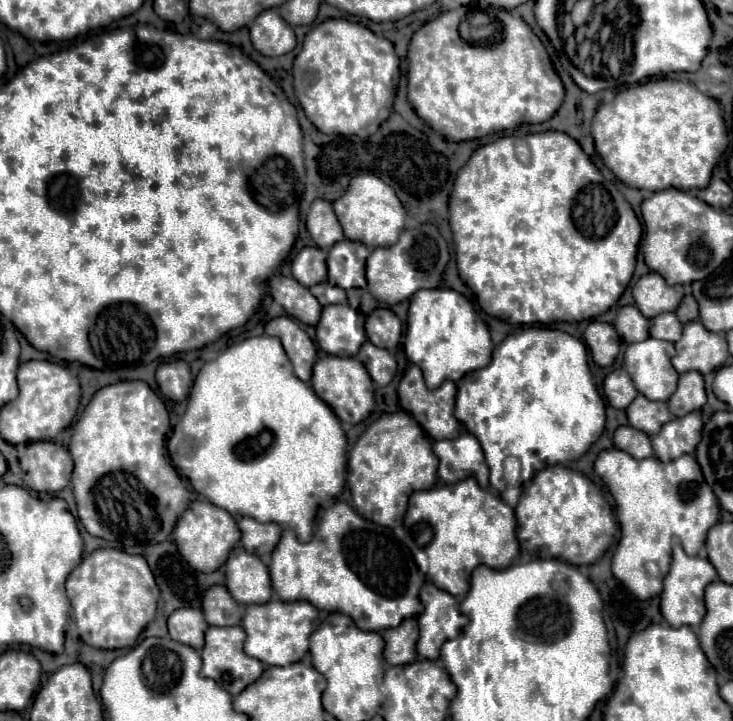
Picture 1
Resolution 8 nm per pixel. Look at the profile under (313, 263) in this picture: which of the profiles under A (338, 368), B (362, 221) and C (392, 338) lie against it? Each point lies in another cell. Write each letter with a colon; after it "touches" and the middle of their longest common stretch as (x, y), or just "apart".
A: apart
B: apart
C: apart

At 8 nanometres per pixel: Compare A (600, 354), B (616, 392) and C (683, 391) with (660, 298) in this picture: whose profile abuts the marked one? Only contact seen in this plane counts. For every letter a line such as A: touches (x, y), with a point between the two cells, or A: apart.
A: apart
B: apart
C: apart

